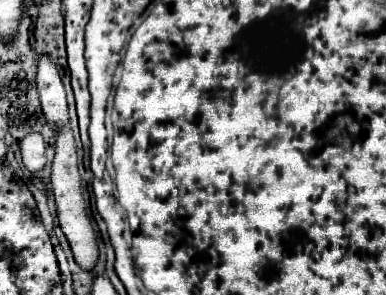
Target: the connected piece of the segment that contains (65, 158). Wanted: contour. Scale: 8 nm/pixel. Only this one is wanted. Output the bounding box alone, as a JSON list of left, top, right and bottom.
[52,130,98,270]

